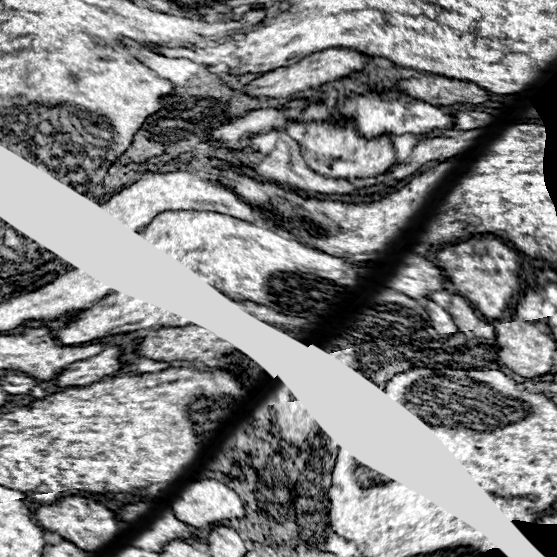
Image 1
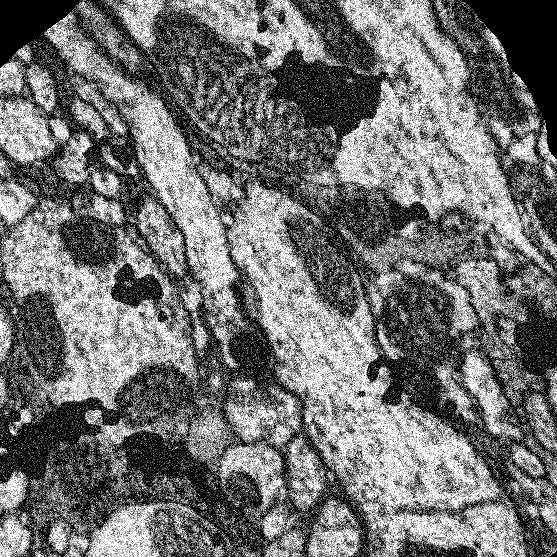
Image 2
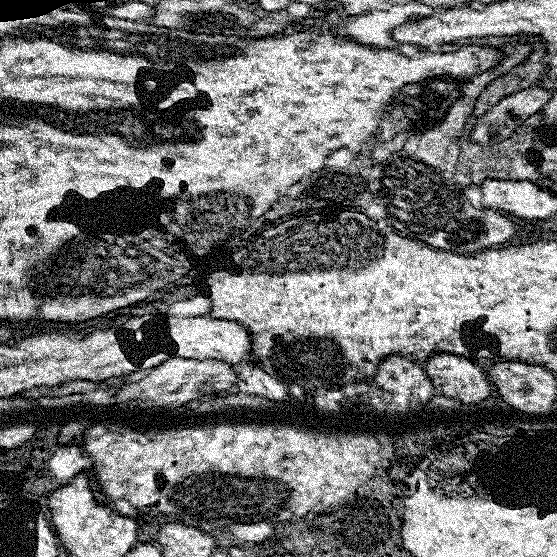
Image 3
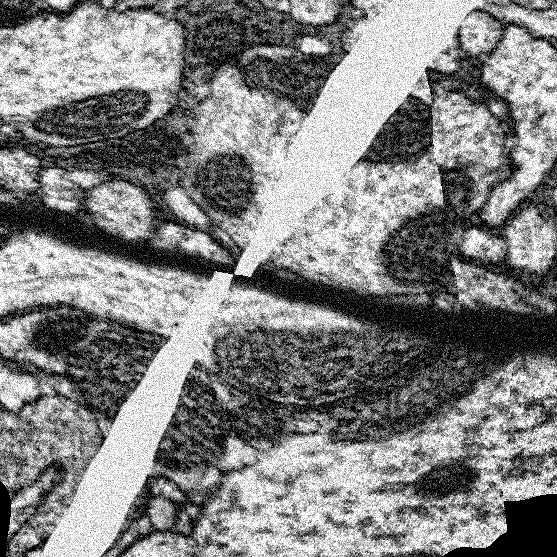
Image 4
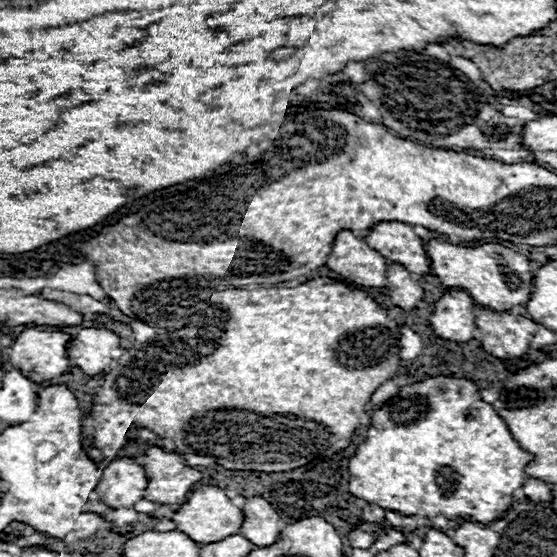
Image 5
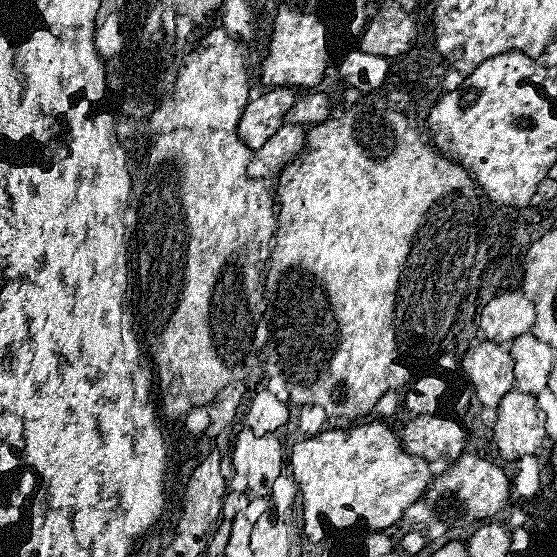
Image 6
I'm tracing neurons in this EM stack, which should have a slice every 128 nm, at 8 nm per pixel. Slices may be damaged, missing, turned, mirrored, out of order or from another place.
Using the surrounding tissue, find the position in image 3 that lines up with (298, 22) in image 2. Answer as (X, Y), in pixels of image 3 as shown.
(81, 145)

